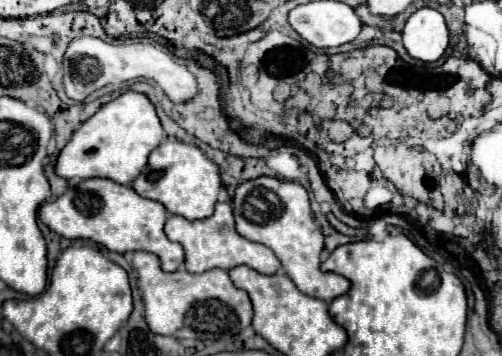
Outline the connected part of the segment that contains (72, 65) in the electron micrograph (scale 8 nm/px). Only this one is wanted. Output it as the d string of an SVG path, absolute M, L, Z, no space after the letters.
M77 37L69 43L63 55L63 87L69 99L83 101L95 89L101 89L111 83L125 83L135 79L153 79L165 95L173 101L187 101L197 93L197 83L193 75L179 63L175 63L167 53L153 45L131 43L131 45L109 45L97 37Z

